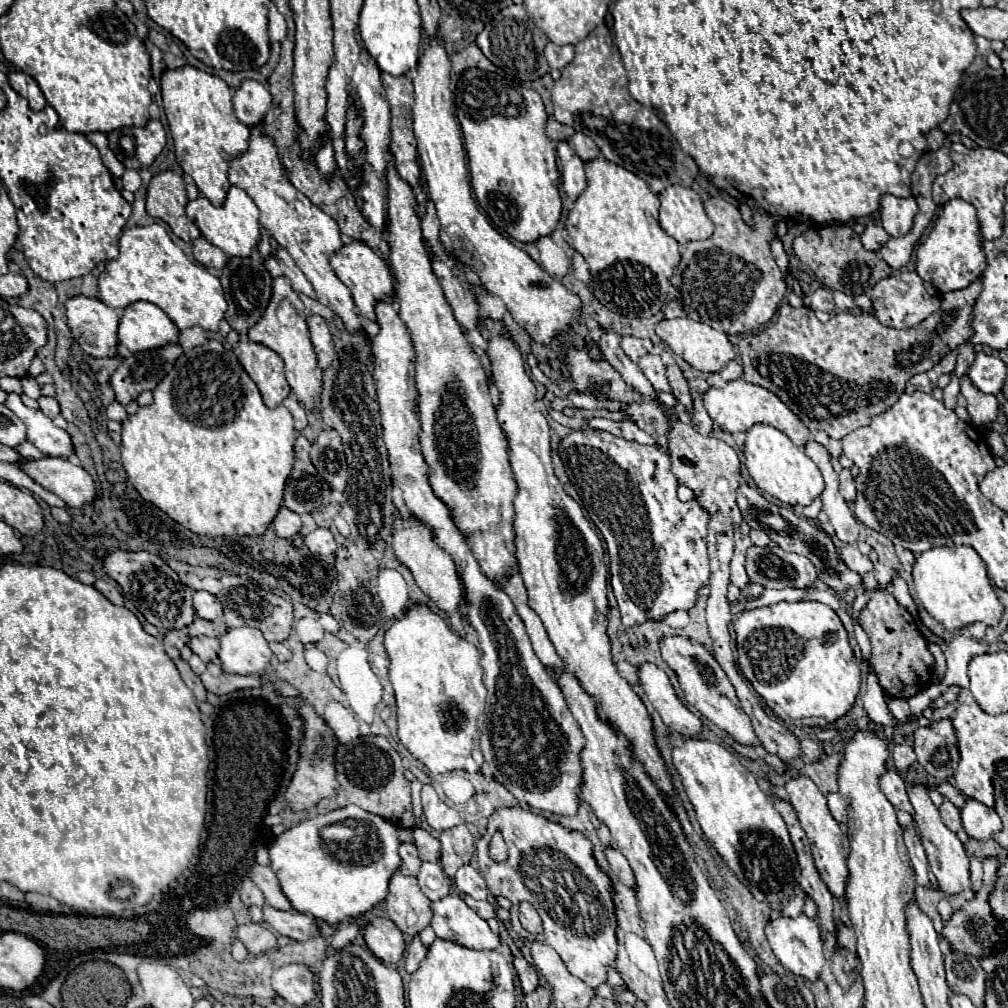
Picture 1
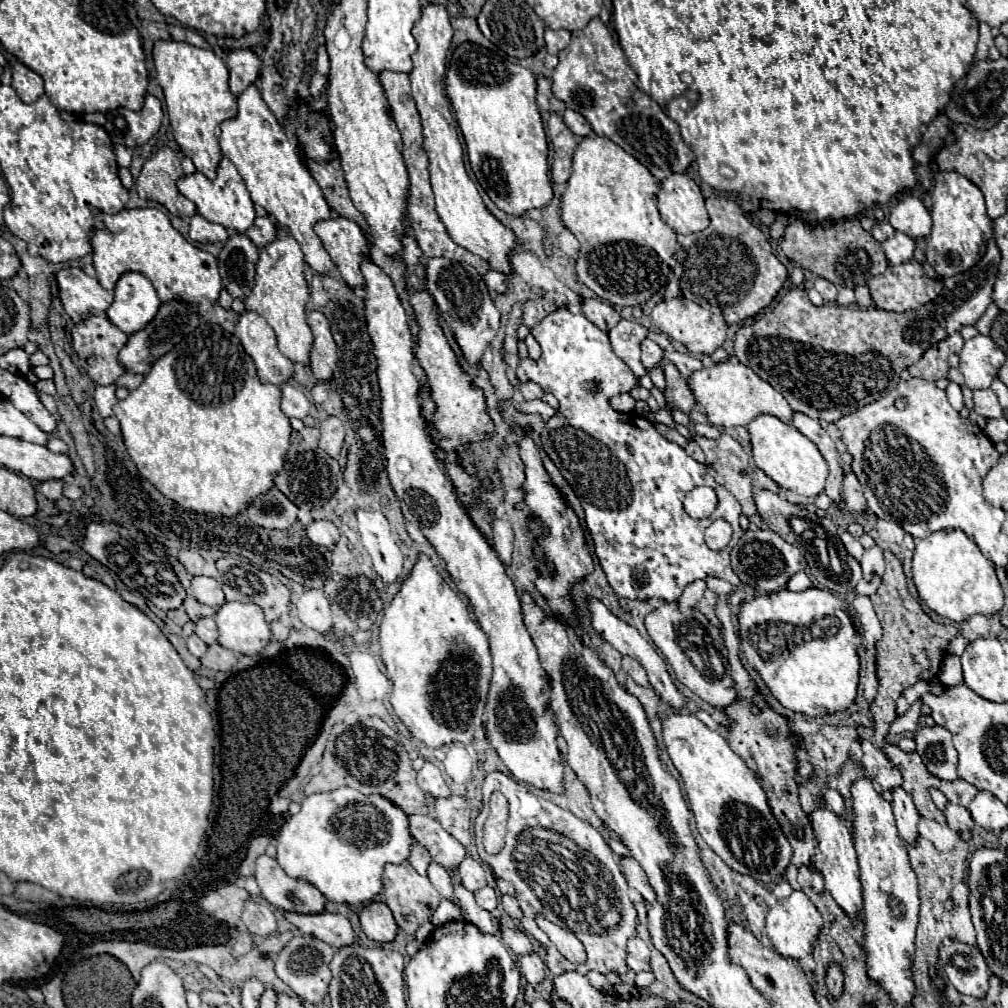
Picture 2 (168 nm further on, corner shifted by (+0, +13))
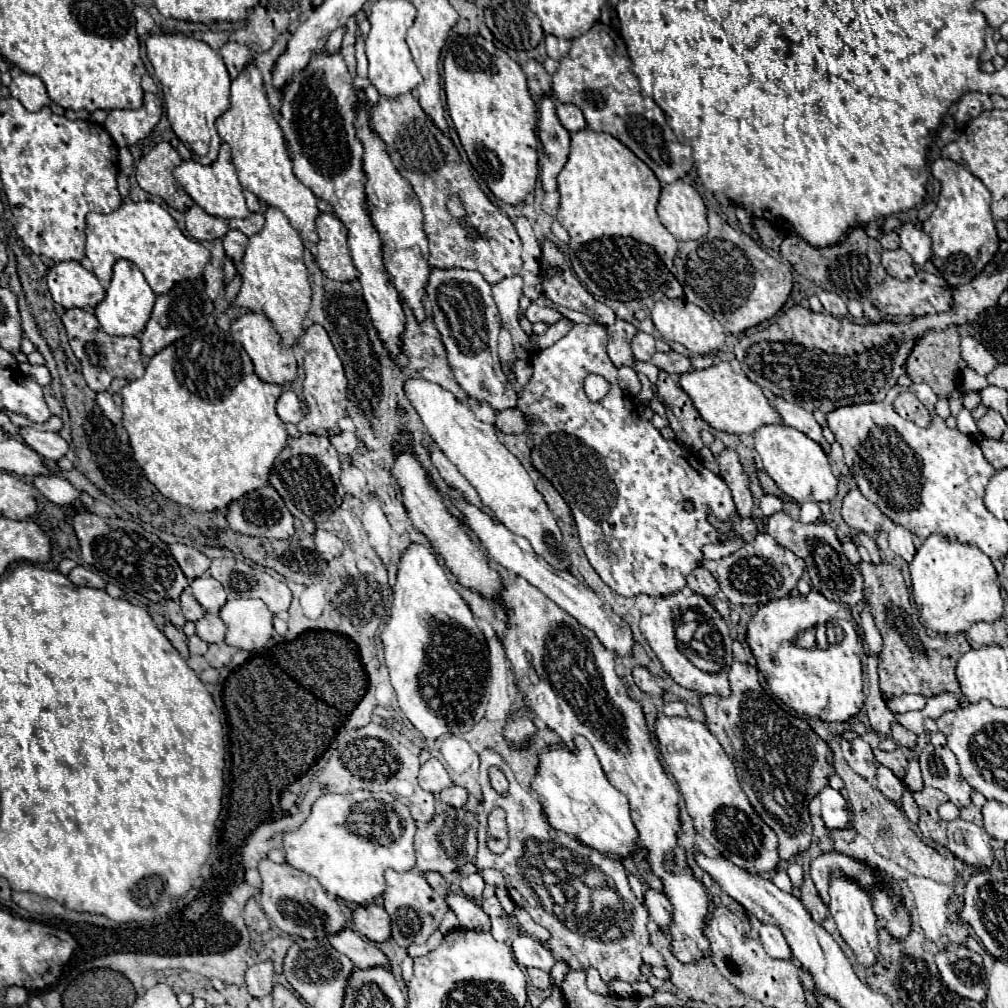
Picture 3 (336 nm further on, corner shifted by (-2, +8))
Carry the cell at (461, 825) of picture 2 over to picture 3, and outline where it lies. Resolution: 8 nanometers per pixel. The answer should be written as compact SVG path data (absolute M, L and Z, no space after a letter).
M451 785L451 787L443 789L441 797L447 805L453 805L453 807L465 807L465 803L467 803L467 791L465 791L465 787L459 787L459 785Z

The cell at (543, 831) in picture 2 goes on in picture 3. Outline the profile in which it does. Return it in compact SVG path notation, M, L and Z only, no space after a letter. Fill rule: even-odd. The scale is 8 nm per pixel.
M483 749L479 759L481 759L479 783L481 783L481 789L483 789L483 801L481 801L479 815L477 815L479 817L479 851L477 851L477 857L475 857L475 865L479 869L491 867L491 869L497 869L497 871L503 873L505 883L507 883L507 891L509 891L509 897L513 899L513 903L517 907L525 909L533 917L535 923L543 925L551 933L551 939L545 943L545 947L553 953L555 959L565 959L571 965L571 969L595 967L605 983L609 983L613 979L623 979L627 983L635 983L639 979L641 967L643 967L641 949L643 949L643 945L649 943L649 933L645 929L649 915L647 915L647 909L643 907L643 903L639 903L637 897L631 893L623 863L619 859L611 859L611 857L579 843L577 839L569 837L563 831L553 829L545 821L545 815L543 815L539 801L515 781L513 771L509 769L505 759L495 749ZM491 765L501 767L505 777L509 779L509 793L505 797L497 795L495 789L491 787L491 783L489 783L487 771L489 771ZM495 807L501 807L505 811L505 821L507 821L507 827L509 827L509 849L503 855L495 855L495 853L487 851L487 817L489 817L491 809L495 809ZM579 887L585 887L591 893L589 913L581 913L577 909Z

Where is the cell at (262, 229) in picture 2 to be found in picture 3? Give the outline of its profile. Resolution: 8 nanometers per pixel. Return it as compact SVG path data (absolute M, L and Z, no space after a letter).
M251 213L247 219L229 219L227 223L229 223L229 229L237 229L237 231L245 233L247 237L251 237L261 231L265 217L261 213Z

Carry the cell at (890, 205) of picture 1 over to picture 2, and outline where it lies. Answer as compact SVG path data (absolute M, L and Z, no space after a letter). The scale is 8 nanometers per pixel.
M901 194L895 206L891 208L887 220L895 230L915 240L921 236L929 236L931 232L931 214L923 206L923 202L913 194Z

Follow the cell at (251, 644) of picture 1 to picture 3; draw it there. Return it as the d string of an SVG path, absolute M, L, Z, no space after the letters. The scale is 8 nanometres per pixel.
M229 599L221 607L227 625L225 643L243 651L261 651L273 635L273 613L261 599Z

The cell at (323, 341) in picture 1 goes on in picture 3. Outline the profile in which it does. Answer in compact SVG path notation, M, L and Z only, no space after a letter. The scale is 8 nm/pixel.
M311 325L303 333L303 369L305 369L305 381L303 381L303 397L307 403L307 415L297 423L297 429L301 433L315 433L317 429L325 429L329 435L337 435L341 429L337 425L339 419L343 419L345 407L341 401L347 399L347 379L341 365L341 359L327 335L327 331L321 325Z

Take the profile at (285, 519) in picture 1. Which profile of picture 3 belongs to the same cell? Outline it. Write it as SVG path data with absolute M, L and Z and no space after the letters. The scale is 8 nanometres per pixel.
M271 485L255 489L251 493L243 495L241 499L235 499L235 503L231 503L227 507L225 517L227 517L229 527L233 531L239 531L241 535L267 537L267 539L289 539L293 535L293 515L289 513L283 499Z

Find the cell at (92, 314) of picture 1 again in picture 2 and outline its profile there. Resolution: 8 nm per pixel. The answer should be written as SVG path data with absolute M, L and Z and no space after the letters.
M63 268L57 272L59 298L71 320L85 322L89 316L105 314L113 304L113 290L101 288L97 278L87 276L79 268Z

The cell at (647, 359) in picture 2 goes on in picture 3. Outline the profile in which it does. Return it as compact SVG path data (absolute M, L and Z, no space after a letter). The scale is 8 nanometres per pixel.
M639 331L633 339L631 339L631 347L633 347L633 355L641 361L649 361L651 355L655 353L655 337Z

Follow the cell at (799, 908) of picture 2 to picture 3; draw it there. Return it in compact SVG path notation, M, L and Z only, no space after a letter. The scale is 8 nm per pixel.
M761 925L759 937L763 943L763 949L773 959L791 959L791 949L783 937L783 933L775 925Z

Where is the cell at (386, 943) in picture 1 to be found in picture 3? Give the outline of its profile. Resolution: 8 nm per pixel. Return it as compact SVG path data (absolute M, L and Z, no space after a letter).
M359 905L353 911L353 923L359 933L363 933L369 941L383 943L391 937L391 919L381 905Z

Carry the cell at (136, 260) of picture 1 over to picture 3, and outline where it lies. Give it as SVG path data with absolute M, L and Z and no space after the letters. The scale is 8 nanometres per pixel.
M153 201L121 203L119 209L107 215L89 213L85 233L87 233L85 255L93 263L93 273L103 285L109 283L115 261L129 259L141 269L151 289L157 295L161 295L167 293L177 281L199 277L203 273L205 263L211 257L209 251L199 241L185 237L177 221L159 203Z

